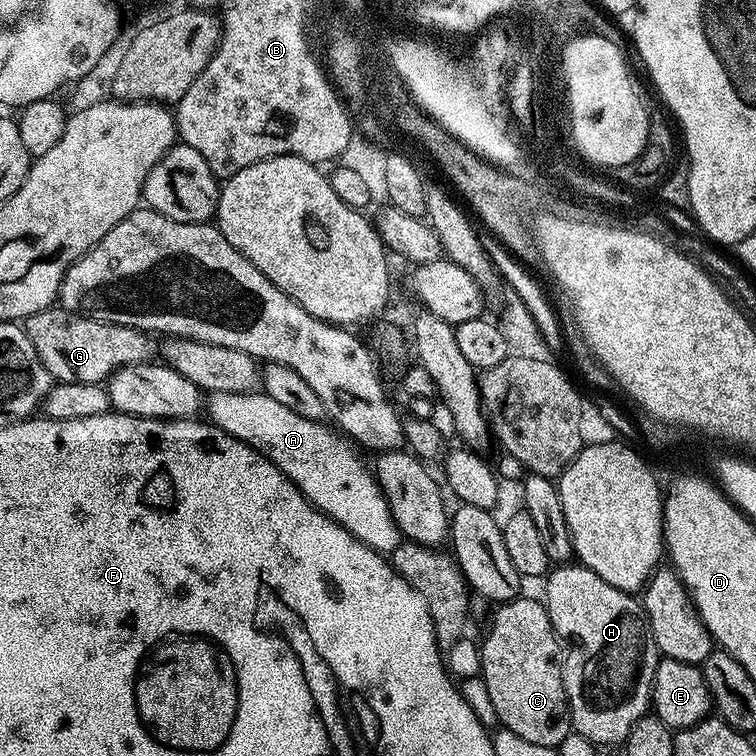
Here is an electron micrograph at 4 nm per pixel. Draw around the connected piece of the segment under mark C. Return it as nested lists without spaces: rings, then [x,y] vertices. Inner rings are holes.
[[[506,600],[491,613],[487,621],[488,633],[479,641],[482,670],[479,676],[485,680],[487,693],[494,702],[499,723],[520,738],[538,746],[558,748],[563,738],[572,731],[571,712],[564,695],[564,674],[556,670],[556,662],[562,659],[562,644],[548,617],[547,607],[536,600]]]

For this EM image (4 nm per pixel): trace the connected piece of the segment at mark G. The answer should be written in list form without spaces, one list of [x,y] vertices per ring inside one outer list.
[[[59,306],[24,317],[22,327],[34,350],[38,350],[38,358],[42,358],[53,381],[61,384],[104,384],[122,365],[142,364],[151,361],[154,356],[154,344],[152,348],[148,341],[151,339],[140,329],[108,324],[105,320],[91,320],[89,316],[81,316],[79,312],[67,312]]]

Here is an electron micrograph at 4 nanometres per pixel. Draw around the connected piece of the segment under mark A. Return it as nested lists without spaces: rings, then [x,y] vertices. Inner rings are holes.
[[[260,390],[242,394],[211,393],[206,400],[206,412],[207,408],[211,423],[270,458],[318,511],[325,512],[354,534],[354,538],[381,554],[391,554],[402,543],[400,528],[390,514],[373,469],[364,465],[363,458],[355,452],[357,449],[339,431],[331,432],[327,423],[286,410],[282,402],[274,402],[274,398]]]

